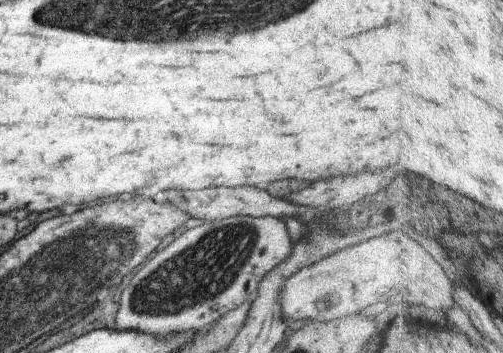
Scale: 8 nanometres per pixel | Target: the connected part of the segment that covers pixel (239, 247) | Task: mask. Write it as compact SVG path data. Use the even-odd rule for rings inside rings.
M238 215L205 221L200 226L182 232L162 250L158 249L132 276L126 287L121 289L114 330L138 331L153 337L165 337L170 333L204 328L243 302L251 300L260 279L290 254L291 240L280 219Z

